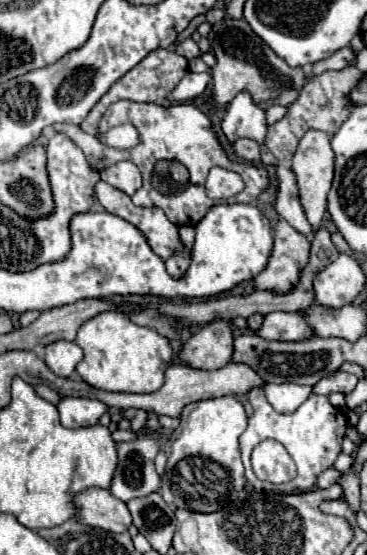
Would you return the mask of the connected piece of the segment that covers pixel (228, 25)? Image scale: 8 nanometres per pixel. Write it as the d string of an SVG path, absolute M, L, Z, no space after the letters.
M225 18L221 24L213 26L213 32L209 36L211 50L217 58L217 64L213 68L213 100L219 108L227 106L235 94L247 90L255 104L259 104L263 110L269 106L281 104L289 106L297 100L303 84L305 84L305 72L301 68L291 68L281 60L251 28L245 20L233 20Z

